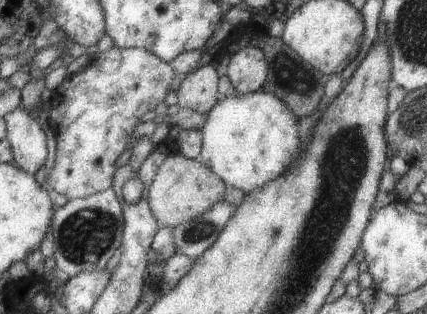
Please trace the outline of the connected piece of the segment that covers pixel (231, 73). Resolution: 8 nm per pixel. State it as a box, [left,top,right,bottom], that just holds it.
[226,46,266,94]

